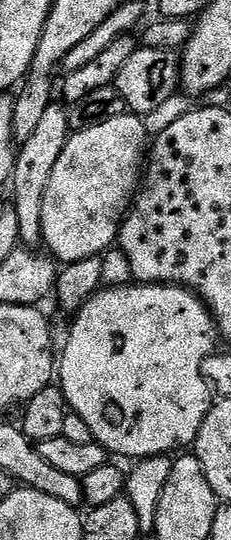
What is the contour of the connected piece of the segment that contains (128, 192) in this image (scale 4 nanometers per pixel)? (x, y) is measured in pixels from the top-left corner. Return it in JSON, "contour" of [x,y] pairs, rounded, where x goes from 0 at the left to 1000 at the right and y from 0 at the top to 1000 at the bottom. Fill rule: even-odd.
{"contour":[[[580,211],[472,219],[472,226],[290,254],[177,381],[182,450],[260,491],[442,476],[511,446],[515,420],[584,369],[641,281],[636,243],[615,220]]]}

